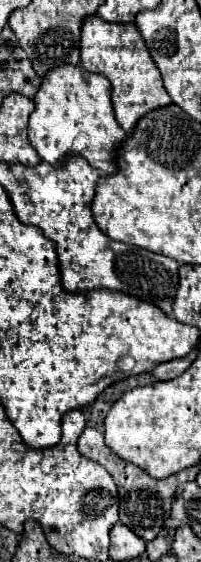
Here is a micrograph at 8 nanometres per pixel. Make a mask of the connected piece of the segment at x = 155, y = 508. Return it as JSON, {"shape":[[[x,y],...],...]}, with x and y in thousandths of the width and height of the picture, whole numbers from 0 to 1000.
{"shape":[[[423,762],[413,772],[393,776],[393,786],[383,786],[383,797],[393,804],[443,815],[443,819],[473,819],[493,822],[502,829],[522,829],[542,836],[542,843],[562,847],[582,868],[592,868],[592,922],[622,936],[642,936],[682,954],[701,954],[721,964],[761,961],[801,936],[821,932],[821,922],[851,915],[851,893],[861,893],[861,879],[891,865],[891,851],[881,843],[841,847],[841,851],[801,851],[801,854],[771,854],[751,851],[741,843],[721,843],[721,836],[701,836],[692,829],[672,826],[642,826],[622,822],[612,815],[592,815],[582,808],[562,808],[522,786],[512,786],[512,772],[483,765],[483,762]]]}

